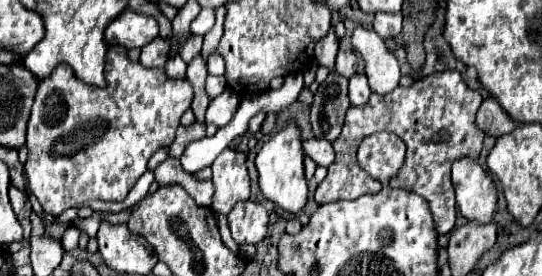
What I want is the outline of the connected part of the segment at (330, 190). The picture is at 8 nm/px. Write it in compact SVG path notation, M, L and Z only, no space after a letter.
M454 69L432 73L424 79L418 79L408 89L398 87L388 95L372 93L366 105L348 109L342 133L332 143L336 161L328 167L326 179L316 189L316 203L324 205L338 199L356 199L366 193L378 193L378 189L382 189L382 183L360 169L356 151L362 139L366 139L368 135L378 131L392 131L404 139L408 151L404 165L390 179L390 187L410 189L414 193L420 193L422 197L428 197L436 221L436 231L440 235L452 231L456 223L456 199L450 181L450 167L460 157L478 159L482 151L482 141L486 135L476 125L476 111L480 109L482 101L482 95L470 89L464 83L462 75Z

